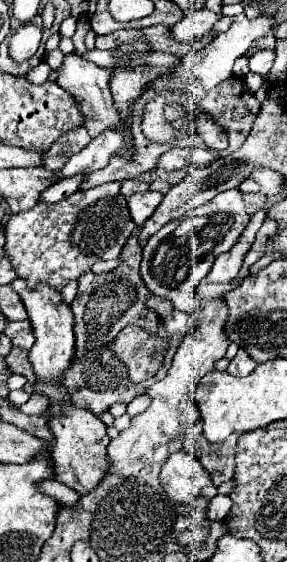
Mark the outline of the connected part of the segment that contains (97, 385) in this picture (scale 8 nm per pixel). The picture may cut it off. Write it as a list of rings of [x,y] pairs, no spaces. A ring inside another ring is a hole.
[[[138,230],[134,232],[134,238],[128,238],[124,250],[120,254],[120,260],[122,260],[122,264],[112,272],[106,272],[106,274],[86,272],[84,276],[80,276],[78,278],[78,294],[76,294],[72,306],[70,306],[72,312],[74,312],[76,358],[74,358],[72,368],[68,370],[68,374],[64,374],[64,386],[70,390],[72,400],[76,402],[76,406],[88,408],[96,416],[106,412],[116,402],[128,404],[138,394],[144,394],[148,386],[164,378],[172,364],[178,344],[182,340],[182,336],[178,336],[174,340],[174,336],[164,330],[160,316],[150,312],[144,306],[144,300],[150,296],[150,290],[144,286],[144,282],[142,282],[142,278],[138,274],[140,260],[142,260],[142,246],[138,242]],[[146,320],[150,320],[150,332],[152,334],[158,334],[160,338],[168,338],[170,340],[170,348],[168,348],[164,361],[154,378],[140,382],[140,384],[134,384],[128,378],[124,364],[120,360],[116,360],[112,356],[112,352],[108,350],[108,344],[126,326],[148,328]]]

